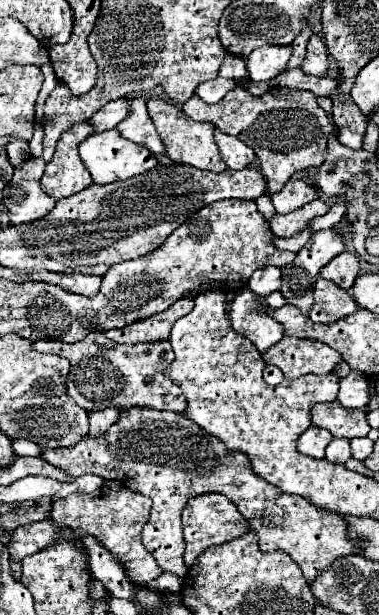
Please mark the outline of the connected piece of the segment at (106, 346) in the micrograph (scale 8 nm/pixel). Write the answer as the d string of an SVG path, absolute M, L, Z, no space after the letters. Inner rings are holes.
M91 332L85 340L75 342L75 344L65 344L57 340L39 340L33 346L45 354L65 356L71 362L71 372L67 378L67 392L85 410L103 410L107 406L117 406L119 410L127 410L131 406L141 406L141 408L155 408L155 410L173 410L179 414L185 412L183 392L163 374L163 368L167 368L173 362L173 350L169 346L169 340L127 346L127 344L117 344L105 338L103 332Z

